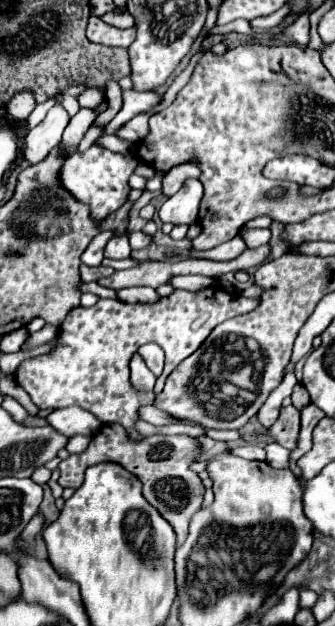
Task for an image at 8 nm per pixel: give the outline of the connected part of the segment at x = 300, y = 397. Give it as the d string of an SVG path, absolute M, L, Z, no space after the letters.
M296 385L296 387L294 387L294 393L292 393L292 405L294 405L296 409L304 409L308 403L310 403L308 391L306 391L302 385Z

